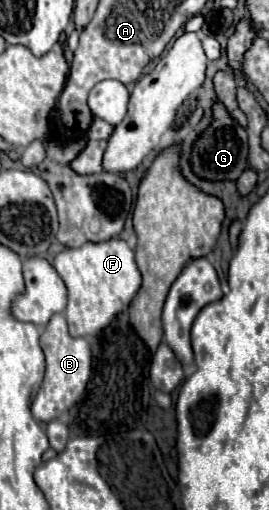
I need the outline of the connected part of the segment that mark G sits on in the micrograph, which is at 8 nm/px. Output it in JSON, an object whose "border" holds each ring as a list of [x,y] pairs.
{"border":[[[217,99],[211,109],[211,123],[193,143],[191,149],[191,169],[199,179],[205,181],[237,181],[239,175],[247,169],[247,157],[249,157],[249,141],[247,141],[247,129],[239,125],[229,109]]]}

